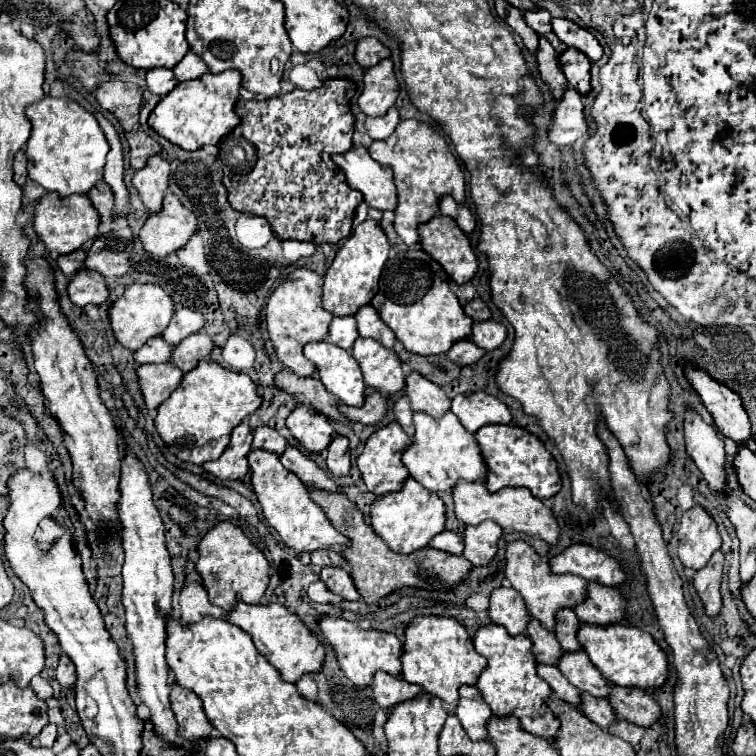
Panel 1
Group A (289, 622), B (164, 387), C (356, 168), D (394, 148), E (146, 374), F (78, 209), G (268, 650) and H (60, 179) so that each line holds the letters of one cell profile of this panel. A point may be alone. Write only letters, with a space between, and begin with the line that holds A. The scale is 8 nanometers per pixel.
A G
B E
C
D
F
H

